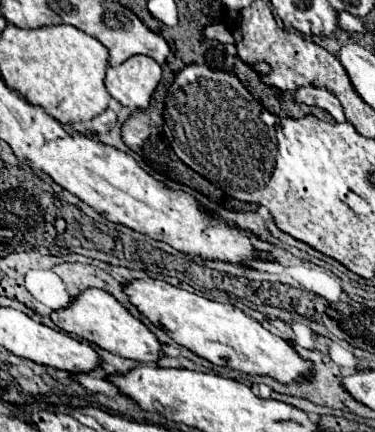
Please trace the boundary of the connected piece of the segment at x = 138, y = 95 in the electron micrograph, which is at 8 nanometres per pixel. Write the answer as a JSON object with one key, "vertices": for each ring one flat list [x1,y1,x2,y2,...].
{"vertices":[[134,55,122,65,108,67,104,83,108,93,118,103,136,111,148,107,150,97,160,79,162,79,162,69,152,57]]}

